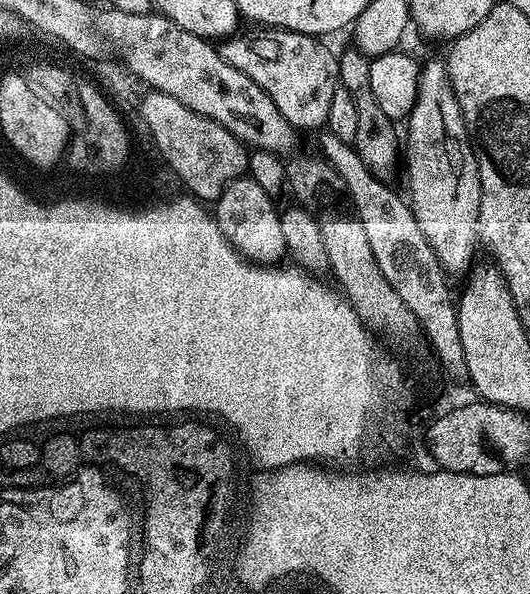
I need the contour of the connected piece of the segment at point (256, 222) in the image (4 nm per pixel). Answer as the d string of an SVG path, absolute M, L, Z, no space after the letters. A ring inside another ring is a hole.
M241 174L234 178L225 186L221 195L216 199L214 204L214 215L218 226L224 232L225 236L242 254L251 261L260 264L274 264L281 261L287 253L286 241L284 240L283 224L281 213L276 208L275 199L260 186L254 178L248 174Z

